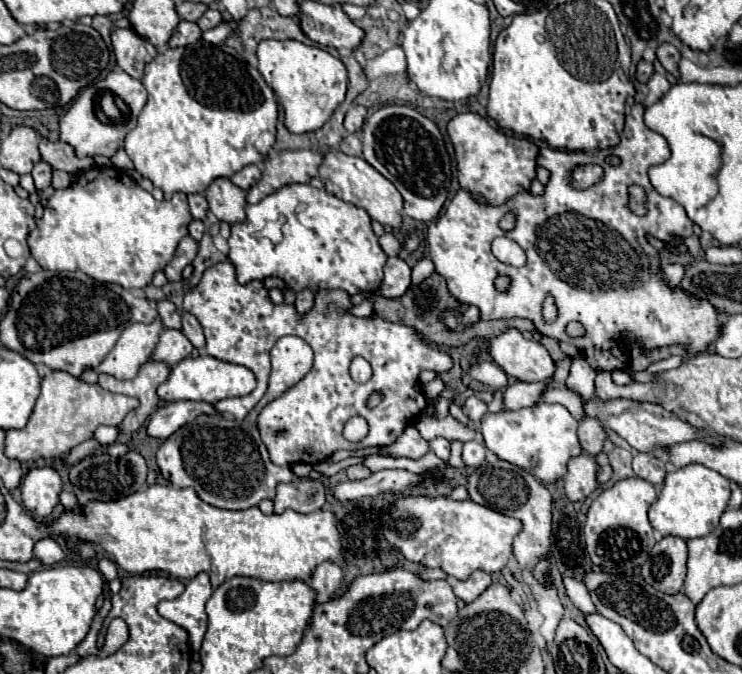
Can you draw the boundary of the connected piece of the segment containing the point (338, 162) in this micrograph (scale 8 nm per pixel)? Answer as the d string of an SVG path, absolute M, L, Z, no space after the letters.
M327 152L323 156L323 162L319 166L319 178L325 184L325 192L333 194L345 202L351 202L355 206L361 206L367 210L371 220L381 222L383 226L399 226L401 224L401 206L403 198L397 192L397 188L383 178L371 164L367 164L363 158L357 156L347 156L343 152Z

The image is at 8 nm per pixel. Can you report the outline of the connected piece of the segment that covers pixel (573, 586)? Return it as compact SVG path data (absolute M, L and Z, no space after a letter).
M564 577L563 584L565 584L565 590L567 590L567 596L571 598L571 602L581 610L581 612L595 612L595 606L589 598L589 592L585 588L585 584L581 580L575 580L575 578Z

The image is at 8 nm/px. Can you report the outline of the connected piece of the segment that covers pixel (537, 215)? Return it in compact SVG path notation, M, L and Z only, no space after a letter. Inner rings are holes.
M635 104L633 112L627 114L621 142L611 150L595 150L595 154L587 154L587 152L569 152L569 150L555 150L543 146L539 150L537 164L551 172L543 196L533 196L531 192L523 192L511 198L511 202L493 208L493 206L477 204L473 196L467 194L465 190L459 190L455 194L455 198L447 204L445 212L427 230L429 256L435 262L435 270L445 278L449 292L457 300L479 308L481 320L501 320L501 318L531 320L543 336L557 338L577 346L583 358L587 360L587 364L597 372L615 372L629 366L631 346L635 346L637 340L641 342L641 348L645 352L651 352L653 348L681 344L685 346L685 354L689 356L701 354L721 336L721 324L723 324L721 312L707 298L693 296L691 292L685 292L679 286L669 288L667 280L659 274L659 254L647 242L647 236L667 240L671 238L671 230L693 230L693 222L687 218L685 210L677 202L659 196L647 178L649 166L663 164L667 158L669 158L669 146L661 134L655 134L645 126L641 104ZM609 156L617 156L621 162L613 166L607 162ZM591 162L603 166L605 170L603 180L583 192L573 190L567 184L567 172L573 166L591 164ZM633 184L641 186L647 194L647 214L643 216L631 212L629 208L629 186ZM509 212L515 212L515 228L503 232L499 228L499 218L503 218ZM495 236L507 236L515 240L525 250L527 264L523 268L513 268L509 264L499 262L491 252L491 242ZM499 276L511 278L511 286L505 292L499 292L495 288L495 280ZM547 294L553 294L557 300L559 318L555 324L545 324L541 316L541 304ZM571 320L577 320L585 326L587 334L583 338L569 338L565 334L565 326Z

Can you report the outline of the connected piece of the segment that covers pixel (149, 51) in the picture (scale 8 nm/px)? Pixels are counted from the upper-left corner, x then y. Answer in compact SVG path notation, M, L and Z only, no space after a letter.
M117 28L111 32L111 42L113 42L113 52L117 66L125 70L131 78L141 80L143 76L143 66L155 58L157 48L151 46L147 40L139 38L131 28Z

